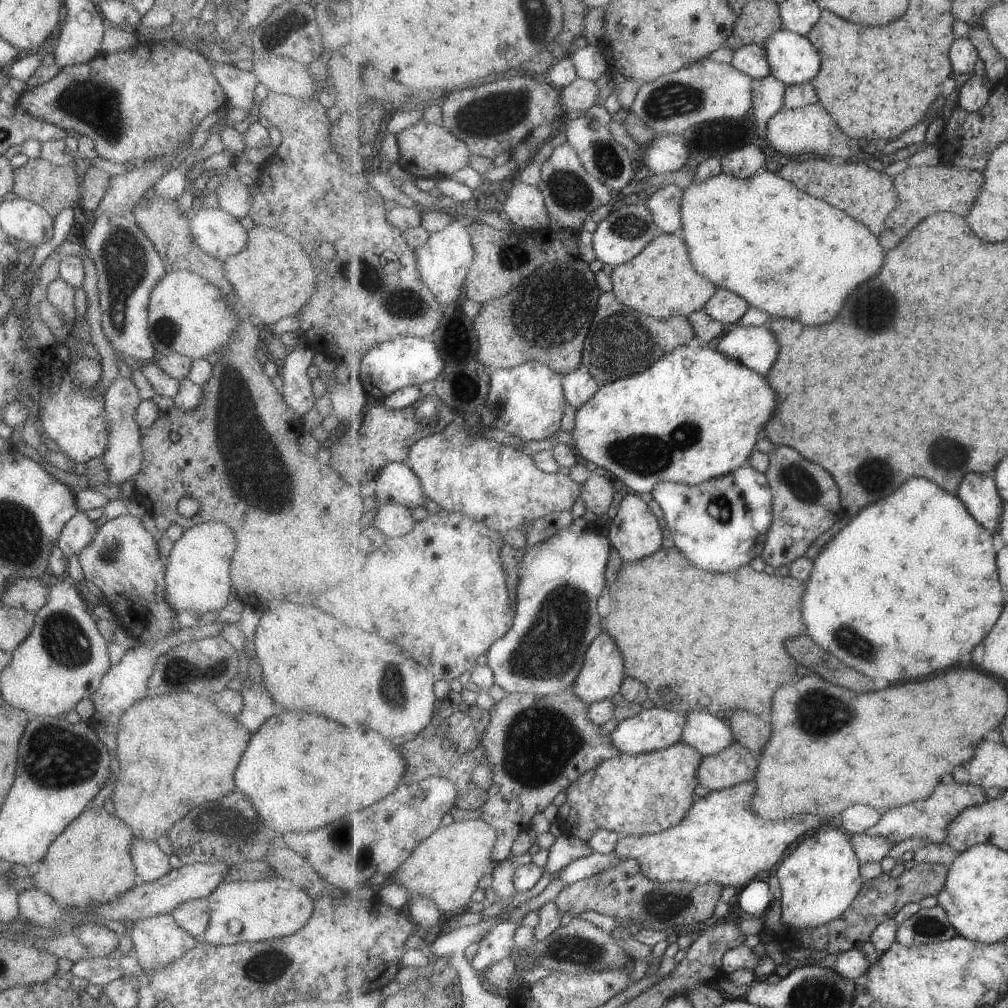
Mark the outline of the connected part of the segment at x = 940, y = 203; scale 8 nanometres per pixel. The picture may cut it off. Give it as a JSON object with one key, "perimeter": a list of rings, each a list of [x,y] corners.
{"perimeter":[[[939,164],[936,166],[912,166],[893,178],[899,192],[900,204],[891,212],[885,224],[885,232],[881,234],[881,244],[885,248],[895,248],[919,222],[940,211],[953,214],[969,214],[971,206],[976,202],[981,188],[984,186],[984,174],[964,167]]]}

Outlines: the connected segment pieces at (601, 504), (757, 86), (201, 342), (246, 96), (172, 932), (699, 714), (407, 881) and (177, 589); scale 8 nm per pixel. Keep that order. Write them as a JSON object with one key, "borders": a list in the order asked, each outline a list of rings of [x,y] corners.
{"borders":[[[[595,476],[583,484],[581,498],[587,511],[601,517],[609,510],[613,494],[615,494],[613,482],[605,476]]],[[[774,75],[753,80],[753,115],[760,124],[768,121],[784,107],[787,85]]],[[[185,270],[167,271],[149,292],[146,310],[148,338],[153,349],[161,355],[176,353],[190,360],[221,351],[238,324],[219,290],[196,273]]],[[[211,63],[210,72],[226,97],[230,108],[249,111],[253,103],[254,88],[259,83],[251,72],[241,72],[233,63]]],[[[166,913],[133,921],[133,928],[129,934],[133,942],[131,954],[145,971],[167,967],[196,944],[195,938],[184,932],[170,914]]],[[[696,709],[686,716],[683,742],[697,748],[703,756],[720,754],[736,742],[732,728],[720,720],[720,715]]],[[[482,819],[463,820],[441,826],[421,842],[391,880],[406,887],[409,897],[431,898],[444,916],[459,913],[468,907],[471,896],[479,888],[479,882],[489,874],[494,865],[492,851],[497,840],[496,830]]],[[[221,522],[202,523],[183,531],[164,562],[165,599],[170,610],[203,615],[225,607],[231,590],[229,564],[234,551],[233,534]]]]}

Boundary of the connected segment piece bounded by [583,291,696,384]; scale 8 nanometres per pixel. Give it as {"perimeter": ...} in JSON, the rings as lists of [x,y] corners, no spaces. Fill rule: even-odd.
{"perimeter":[[[613,291],[603,292],[597,308],[585,344],[583,367],[586,367],[601,384],[611,383],[645,371],[664,355],[672,352],[676,347],[685,345],[696,336],[695,329],[687,316],[678,315],[669,319],[646,316],[622,304]],[[601,326],[609,326],[607,332],[601,334]]]}

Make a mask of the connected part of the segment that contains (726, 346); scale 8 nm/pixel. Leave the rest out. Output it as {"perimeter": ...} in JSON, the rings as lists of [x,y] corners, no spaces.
{"perimeter":[[[768,322],[760,327],[745,327],[738,324],[723,335],[716,350],[765,376],[777,360],[779,344],[776,334],[768,328]]]}

